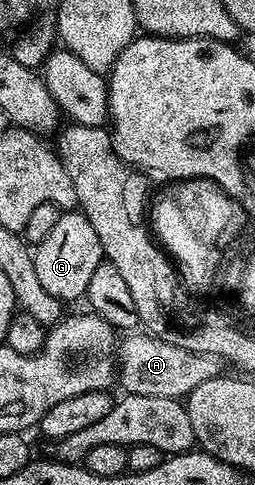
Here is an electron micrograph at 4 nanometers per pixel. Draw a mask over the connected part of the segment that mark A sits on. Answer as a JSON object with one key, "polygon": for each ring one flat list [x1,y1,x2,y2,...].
{"polygon":[[128,333,118,343,118,383,129,395,183,400,202,381,221,378,222,360,206,353,182,349,147,333]]}

